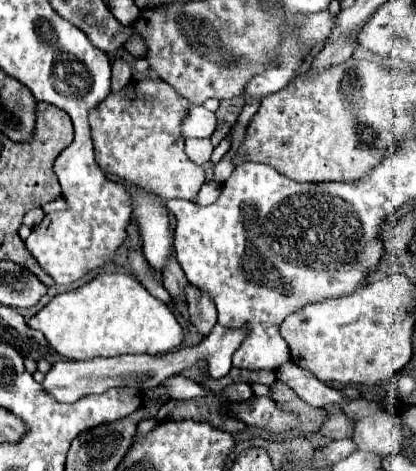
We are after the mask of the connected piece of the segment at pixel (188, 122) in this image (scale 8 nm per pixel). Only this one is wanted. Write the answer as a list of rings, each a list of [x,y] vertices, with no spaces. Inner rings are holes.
[[[189,102],[189,114],[181,124],[183,138],[209,138],[217,126],[215,114],[207,112],[203,106]]]

